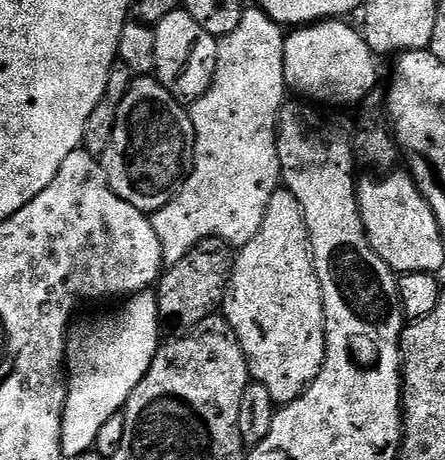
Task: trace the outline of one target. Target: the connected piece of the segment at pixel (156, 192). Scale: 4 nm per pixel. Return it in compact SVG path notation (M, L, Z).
M137 77L127 89L123 105L119 105L111 145L107 145L104 155L100 156L101 167L107 173L107 181L116 195L135 205L135 209L152 213L163 209L163 205L171 202L177 194L190 170L196 141L186 104L175 101L175 97L171 97L171 93L167 93L167 89L163 89L163 85L155 77Z

